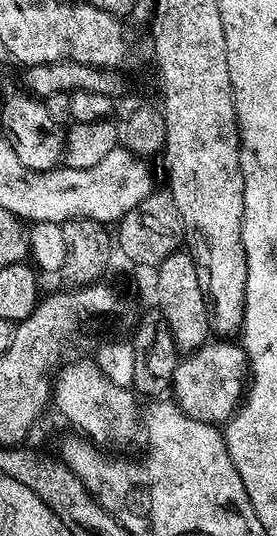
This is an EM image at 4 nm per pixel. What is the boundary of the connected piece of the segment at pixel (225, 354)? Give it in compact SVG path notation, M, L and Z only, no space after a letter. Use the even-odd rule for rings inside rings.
M210 340L178 361L171 394L177 407L187 412L187 416L225 424L237 413L246 390L247 355L244 346L233 340Z

